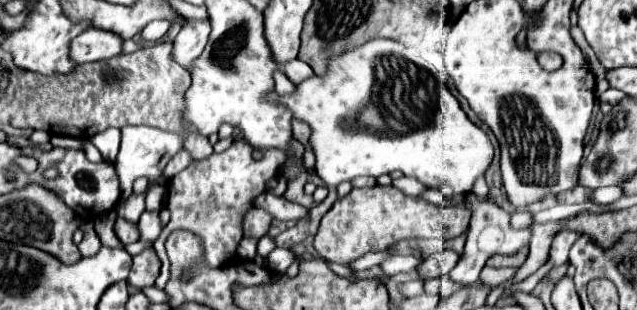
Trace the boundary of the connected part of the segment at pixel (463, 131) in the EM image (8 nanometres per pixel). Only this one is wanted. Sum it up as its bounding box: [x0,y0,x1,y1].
[268,40,494,198]

